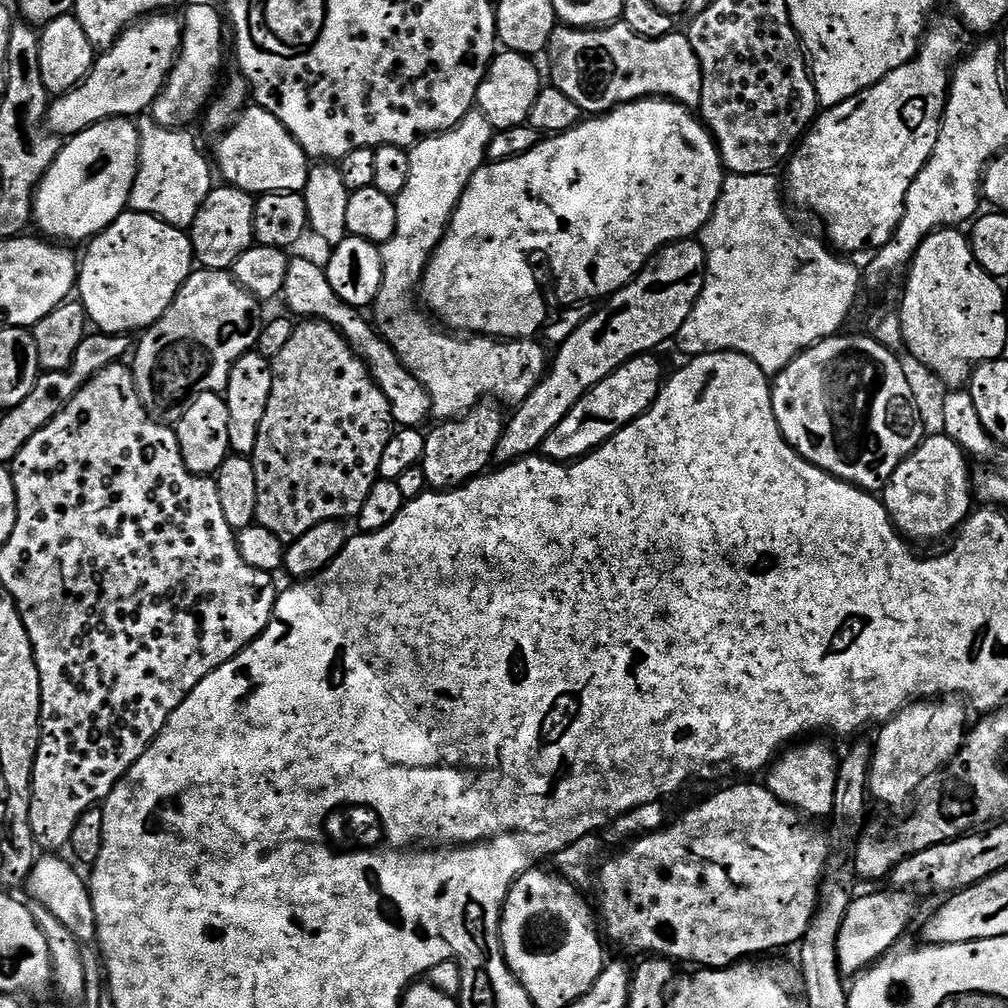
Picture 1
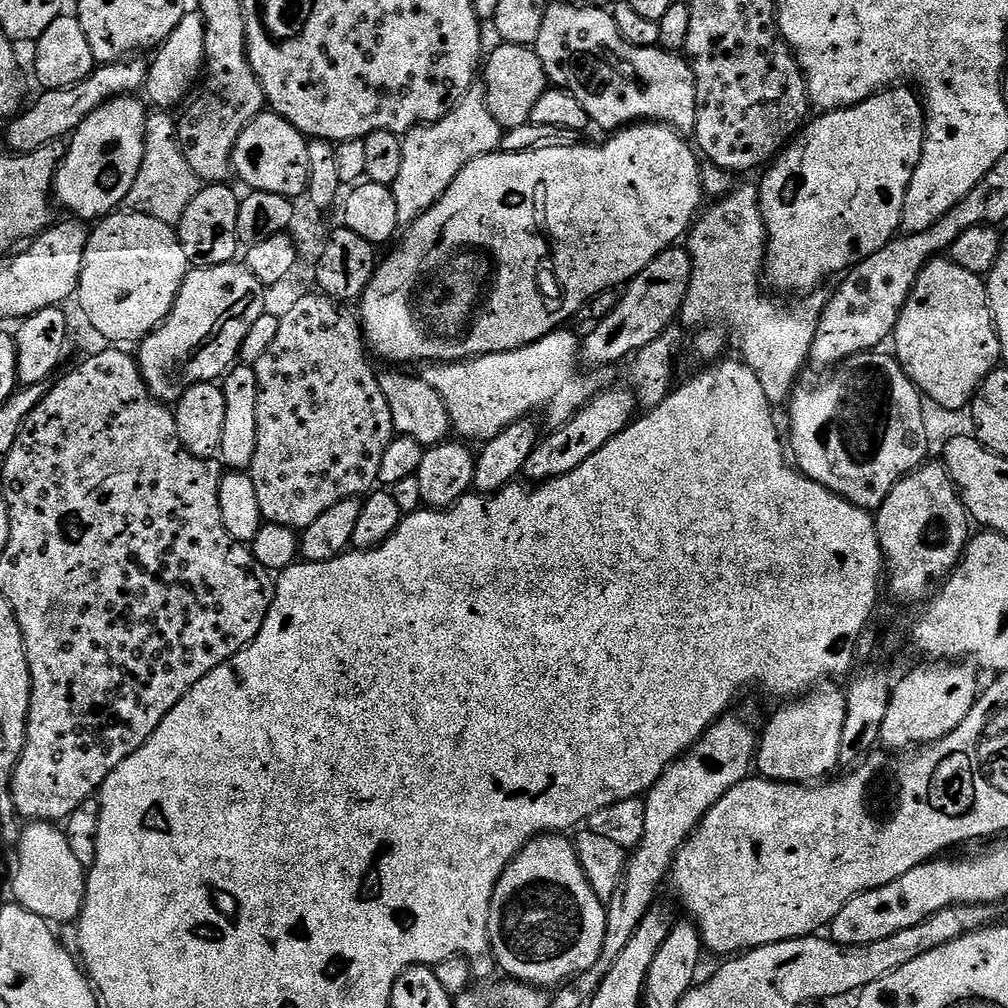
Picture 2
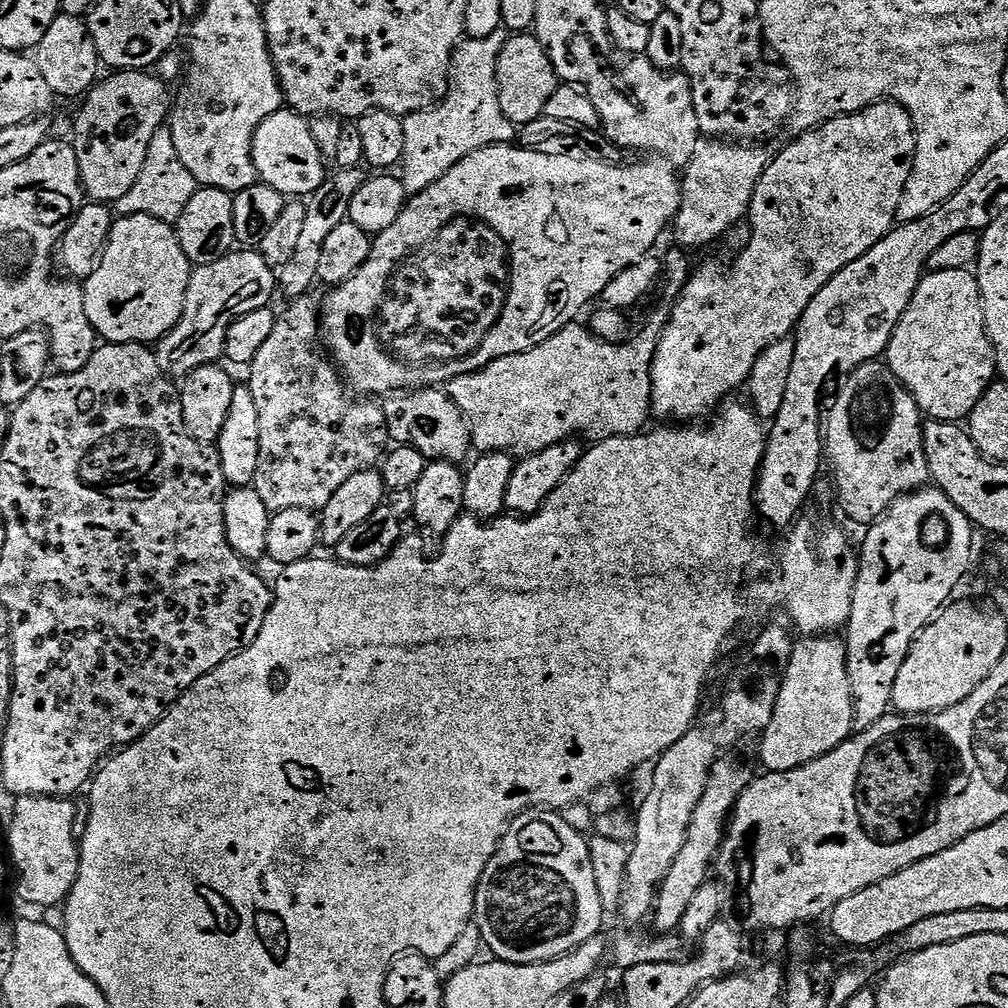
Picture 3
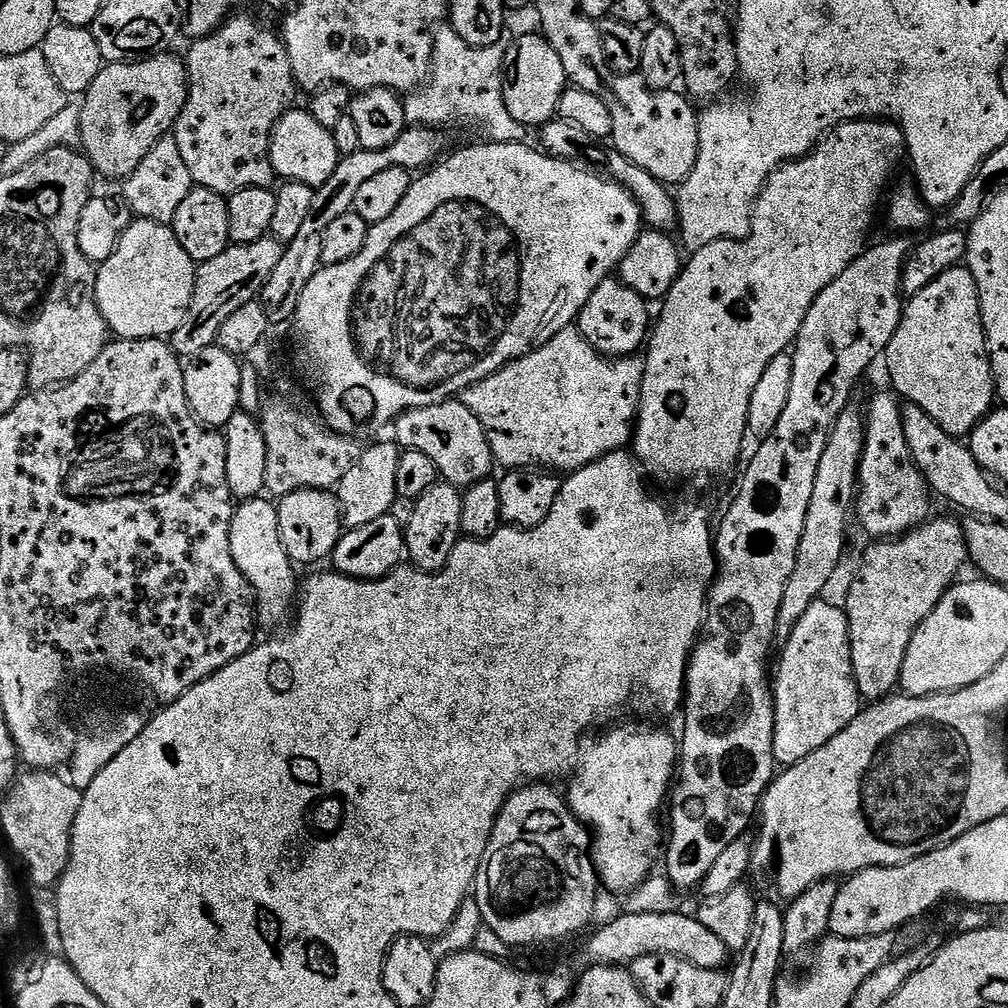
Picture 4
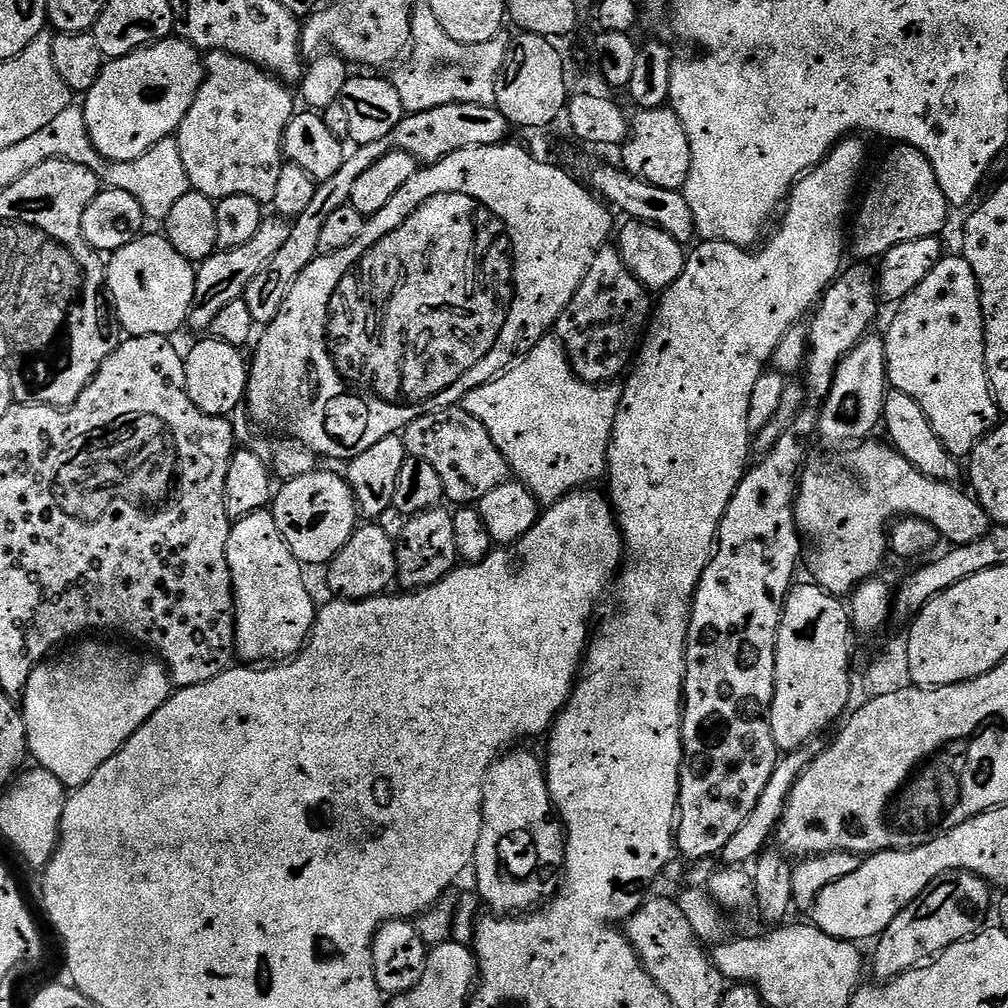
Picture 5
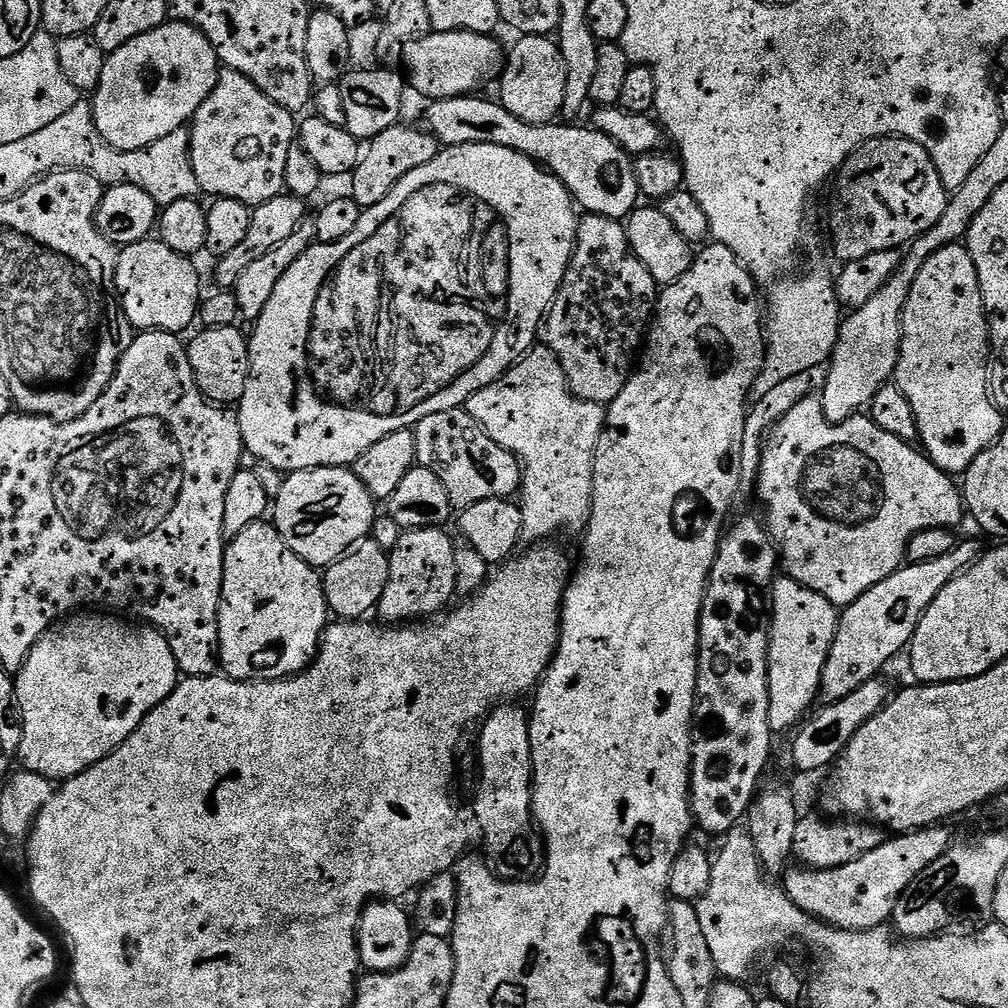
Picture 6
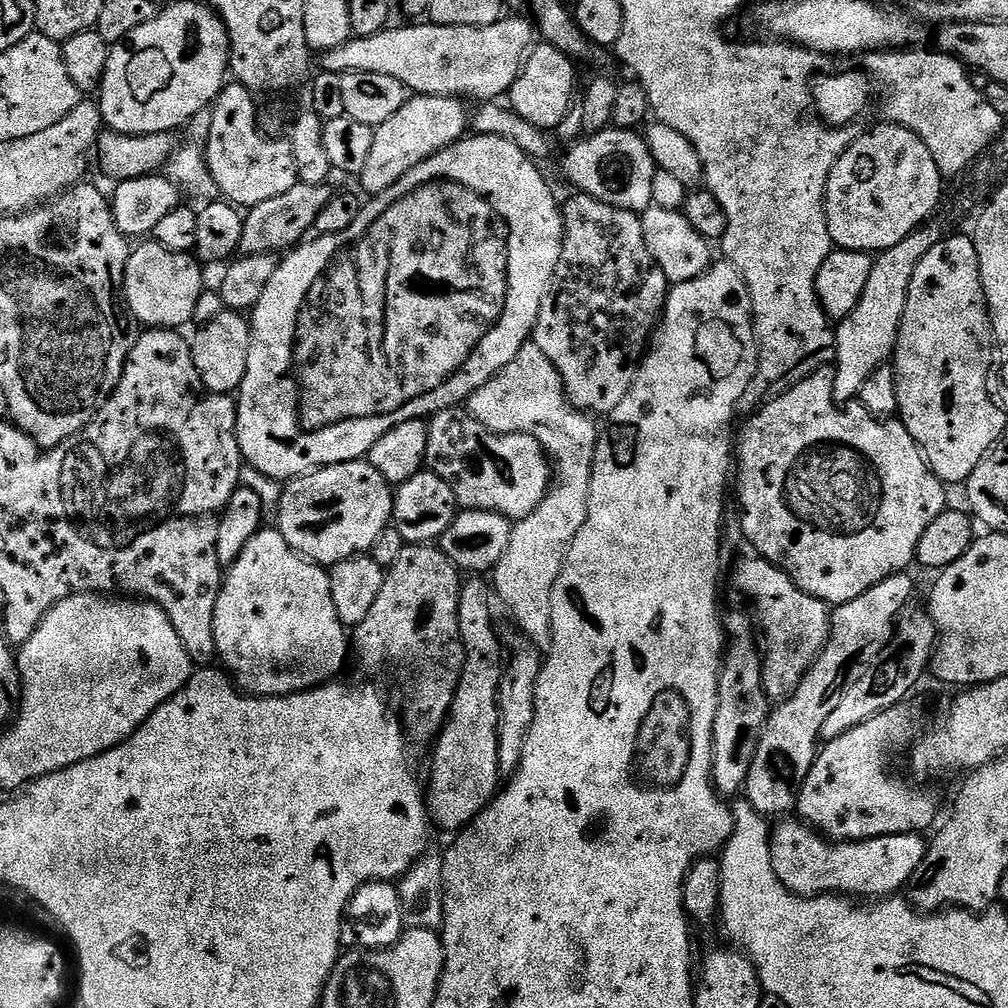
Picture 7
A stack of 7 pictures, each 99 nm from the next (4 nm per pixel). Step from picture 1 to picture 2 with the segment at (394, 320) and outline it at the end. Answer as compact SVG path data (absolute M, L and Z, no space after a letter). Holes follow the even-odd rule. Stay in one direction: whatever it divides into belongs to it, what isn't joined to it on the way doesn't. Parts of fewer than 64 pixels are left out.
M473 86L460 99L460 103L454 105L438 122L422 124L403 133L400 142L402 170L398 170L398 178L390 186L394 202L398 205L400 225L407 226L423 212L430 210L430 206L434 206L434 202L446 194L466 162L497 151L504 133L505 129L500 127L494 114L490 114L488 98L480 86ZM568 330L546 334L538 342L513 352L495 352L470 360L432 362L422 378L442 398L452 423L452 432L465 441L483 442L494 438L506 426L531 417L544 408L552 426L564 424L594 395L592 380L580 373L582 340ZM465 436L465 437L464 437Z

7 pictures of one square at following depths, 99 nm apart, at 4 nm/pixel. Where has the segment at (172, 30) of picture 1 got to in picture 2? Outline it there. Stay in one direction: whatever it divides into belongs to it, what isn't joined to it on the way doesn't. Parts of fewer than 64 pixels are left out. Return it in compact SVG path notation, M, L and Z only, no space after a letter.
M128 58L115 64L99 65L85 80L78 82L73 88L41 91L36 104L30 105L29 108L27 105L7 125L9 126L7 147L13 153L19 154L33 152L47 144L63 141L71 137L78 125L94 110L101 108L107 100L113 100L115 96L139 93L147 77L148 64L140 61L140 58Z

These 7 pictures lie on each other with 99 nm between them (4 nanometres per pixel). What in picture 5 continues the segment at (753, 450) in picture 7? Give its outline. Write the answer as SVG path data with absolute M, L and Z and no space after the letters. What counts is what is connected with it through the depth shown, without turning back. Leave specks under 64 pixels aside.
M869 438L855 446L837 462L837 472L819 472L811 466L803 469L798 480L796 494L796 527L800 535L816 549L812 552L812 572L815 583L837 598L847 597L856 591L865 580L873 579L884 564L884 555L890 552L890 525L906 516L930 522L939 530L949 545L965 544L980 540L990 531L988 515L976 501L975 495L956 488L955 483L946 480L932 480L922 470L915 468L891 443L879 444L876 438Z

